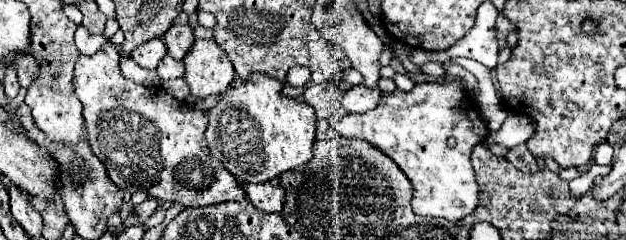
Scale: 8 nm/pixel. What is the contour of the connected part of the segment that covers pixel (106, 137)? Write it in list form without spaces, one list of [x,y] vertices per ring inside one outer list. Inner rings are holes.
[[[105,43],[93,57],[81,55],[75,63],[73,87],[77,99],[85,109],[85,131],[91,151],[103,161],[109,179],[131,193],[145,191],[149,197],[169,203],[181,203],[183,207],[207,207],[223,201],[247,201],[243,187],[237,179],[223,167],[219,159],[209,153],[205,141],[207,113],[177,101],[163,87],[143,87],[127,81],[119,71],[119,51],[113,43]]]

